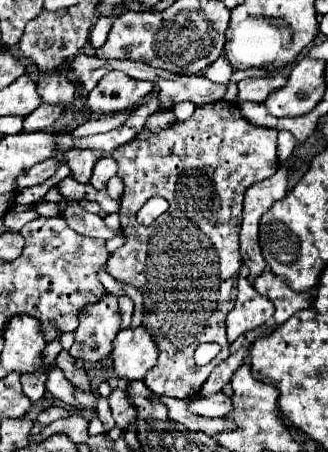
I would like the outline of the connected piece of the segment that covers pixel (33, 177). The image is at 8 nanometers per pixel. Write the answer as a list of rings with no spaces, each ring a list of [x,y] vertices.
[[[50,158],[50,160],[44,160],[40,164],[36,164],[34,168],[30,168],[26,172],[26,176],[20,176],[20,180],[16,180],[16,190],[24,190],[24,188],[30,188],[30,186],[38,186],[42,184],[46,178],[50,178],[56,170],[56,160]]]

